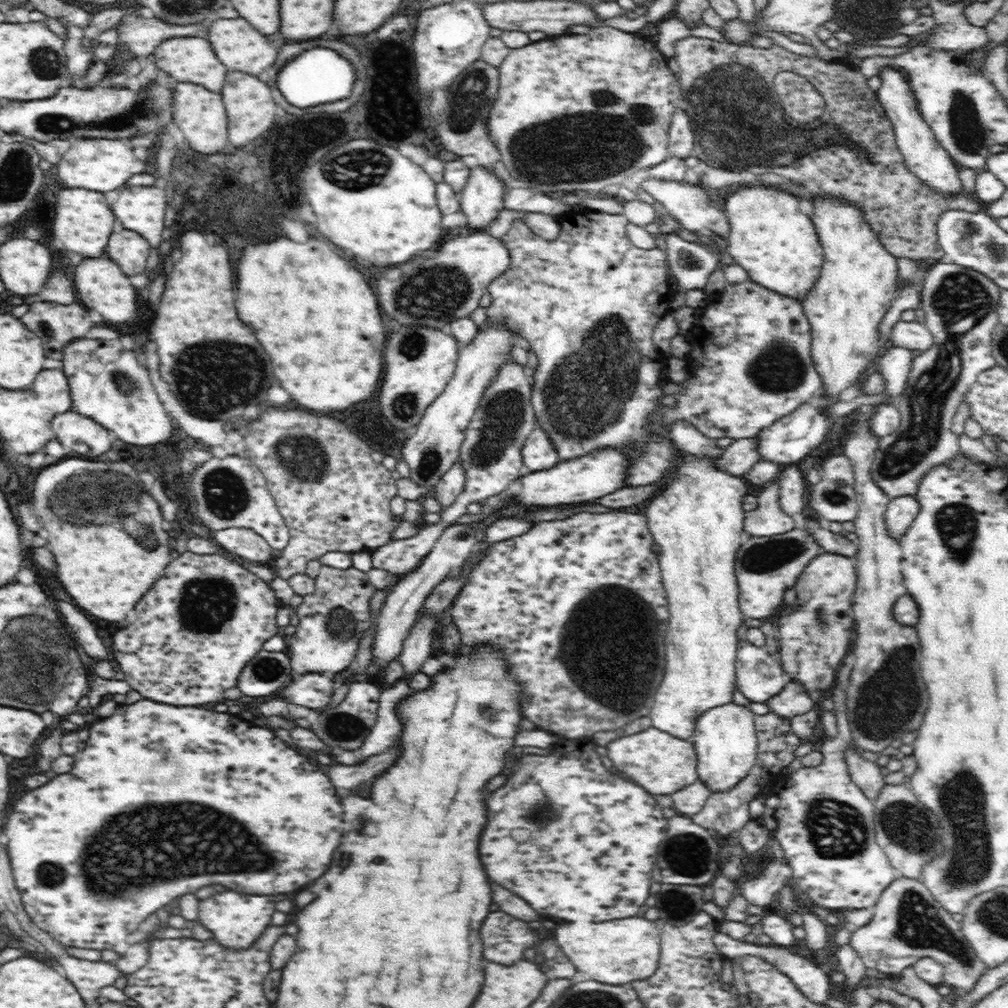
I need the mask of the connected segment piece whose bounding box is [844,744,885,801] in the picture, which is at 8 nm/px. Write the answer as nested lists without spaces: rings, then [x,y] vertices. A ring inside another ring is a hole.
[[[850,744],[844,751],[844,759],[848,763],[848,772],[854,784],[860,787],[860,790],[872,801],[878,798],[882,787],[885,785],[880,767],[876,763],[867,761],[860,757],[855,750],[856,746]]]

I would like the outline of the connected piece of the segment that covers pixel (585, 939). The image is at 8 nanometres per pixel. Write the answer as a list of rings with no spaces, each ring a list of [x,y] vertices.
[[[646,918],[616,919],[602,924],[564,924],[558,923],[556,940],[558,948],[574,964],[574,967],[598,983],[629,985],[654,976],[658,970],[661,947],[660,929],[652,920]]]

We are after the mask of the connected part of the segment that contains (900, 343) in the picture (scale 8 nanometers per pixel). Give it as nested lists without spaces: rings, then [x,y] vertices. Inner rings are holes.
[[[898,321],[892,328],[889,340],[894,347],[925,351],[933,344],[932,333],[924,323]]]

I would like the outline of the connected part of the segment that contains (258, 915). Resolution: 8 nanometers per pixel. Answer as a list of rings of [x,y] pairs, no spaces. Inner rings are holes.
[[[228,890],[200,904],[200,924],[212,930],[213,938],[216,936],[217,943],[226,951],[247,951],[248,948],[252,948],[254,940],[264,932],[264,928],[270,924],[274,912],[276,912],[274,896],[248,896]]]

